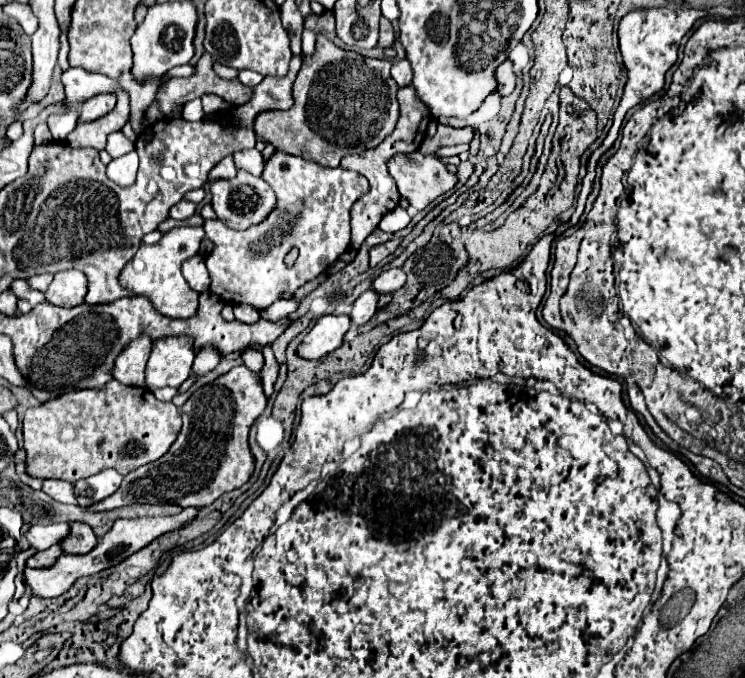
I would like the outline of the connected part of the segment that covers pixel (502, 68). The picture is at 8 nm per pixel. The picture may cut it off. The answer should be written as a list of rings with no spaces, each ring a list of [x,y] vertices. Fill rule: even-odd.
[[[506,60],[506,62],[502,62],[502,64],[498,66],[498,70],[496,70],[496,80],[498,80],[496,92],[498,92],[500,96],[510,96],[512,90],[514,90],[514,86],[516,86],[516,76],[514,76],[514,72],[512,72],[510,60]]]

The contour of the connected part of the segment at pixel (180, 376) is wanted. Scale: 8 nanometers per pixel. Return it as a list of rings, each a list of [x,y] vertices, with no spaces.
[[[168,336],[153,342],[146,365],[147,388],[178,388],[188,380],[194,361],[192,338]]]

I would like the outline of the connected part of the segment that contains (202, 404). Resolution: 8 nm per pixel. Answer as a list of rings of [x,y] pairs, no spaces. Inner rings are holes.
[[[244,364],[234,366],[214,382],[198,388],[182,406],[182,430],[172,448],[156,462],[140,466],[124,476],[116,494],[108,496],[92,510],[114,510],[126,504],[178,504],[210,506],[224,492],[246,484],[254,470],[254,456],[248,448],[248,432],[266,408],[262,380]]]

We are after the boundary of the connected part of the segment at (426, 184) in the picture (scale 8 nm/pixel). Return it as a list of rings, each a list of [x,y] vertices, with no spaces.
[[[414,152],[414,154],[394,154],[388,160],[388,172],[396,180],[400,196],[406,196],[414,210],[424,210],[434,198],[438,198],[440,194],[448,192],[456,184],[456,176],[450,174],[446,170],[446,166],[436,156],[424,156],[420,152]]]

